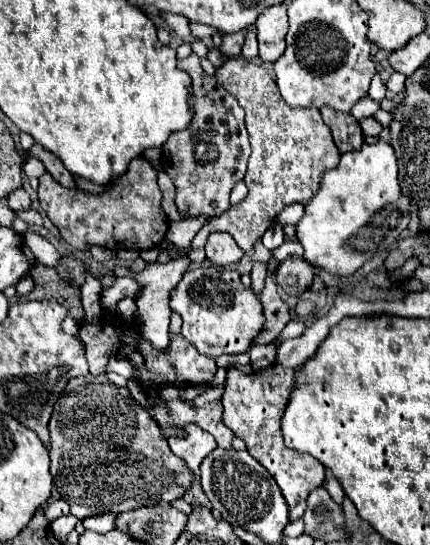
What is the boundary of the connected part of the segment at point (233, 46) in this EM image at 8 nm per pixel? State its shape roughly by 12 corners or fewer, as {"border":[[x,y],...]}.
{"border":[[243,31],[223,37],[219,47],[223,59],[239,57]]}

